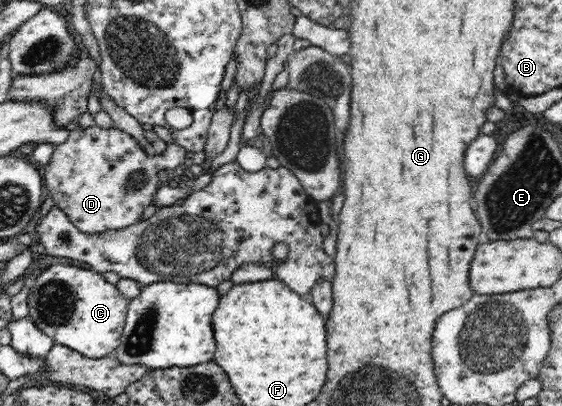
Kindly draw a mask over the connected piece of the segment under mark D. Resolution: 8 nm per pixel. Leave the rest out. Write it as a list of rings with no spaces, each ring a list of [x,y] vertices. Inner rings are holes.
[[[90,126],[86,129],[75,128],[69,131],[68,139],[56,145],[52,159],[48,165],[41,167],[43,182],[55,205],[70,218],[70,223],[81,232],[99,234],[128,227],[140,221],[144,207],[153,203],[154,194],[158,189],[157,173],[164,169],[181,169],[185,163],[185,151],[176,142],[167,144],[161,154],[154,154],[152,150],[146,152],[131,135],[125,131],[112,128]]]

